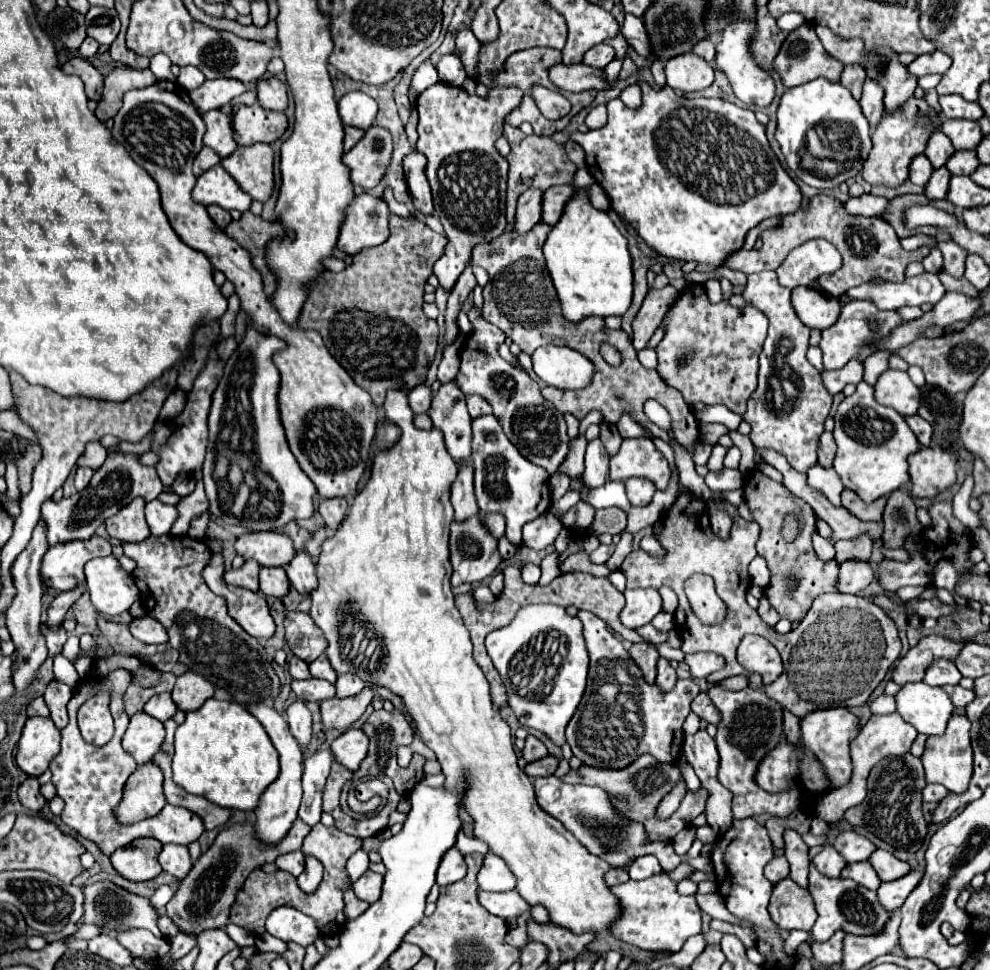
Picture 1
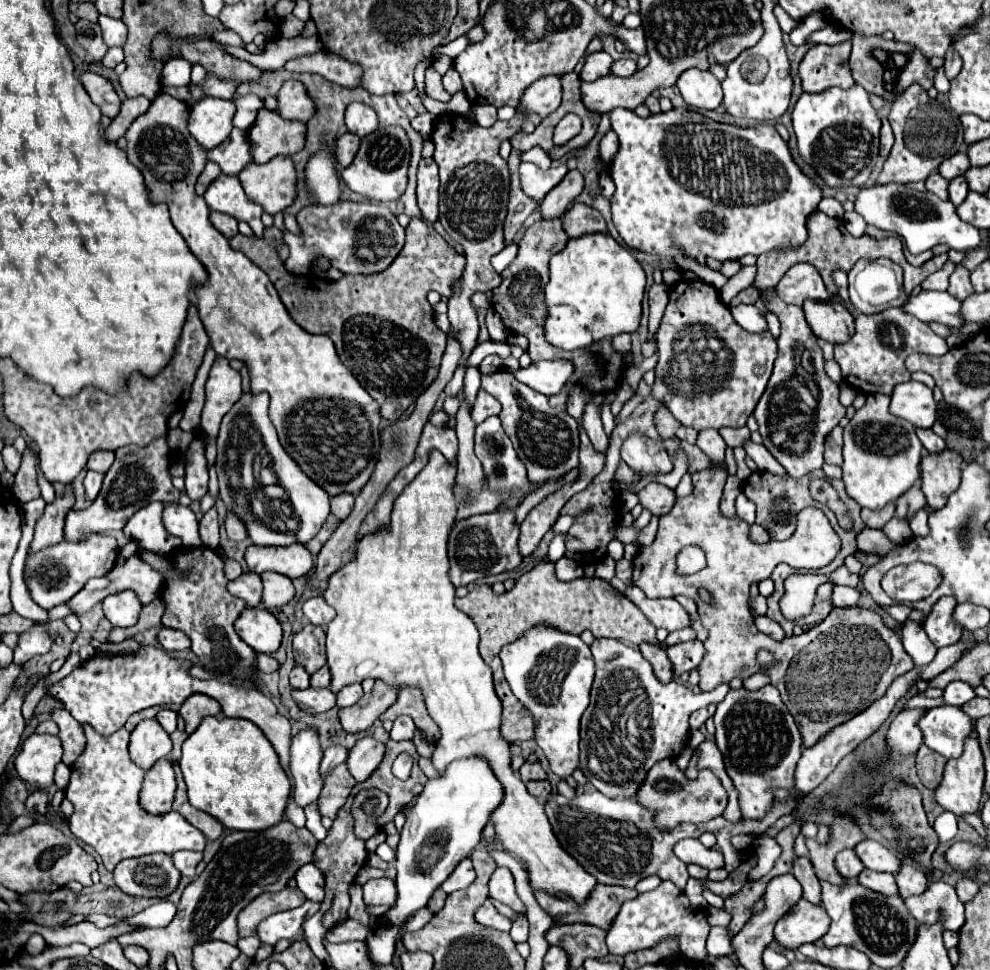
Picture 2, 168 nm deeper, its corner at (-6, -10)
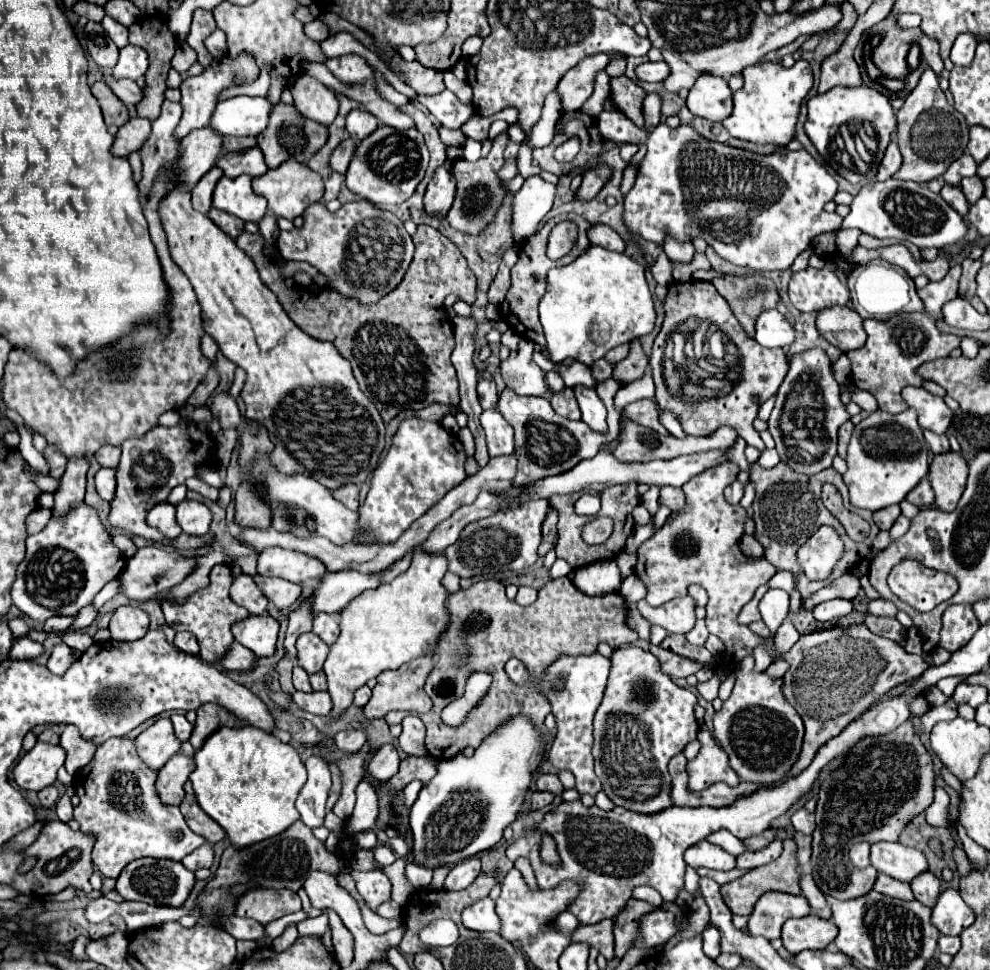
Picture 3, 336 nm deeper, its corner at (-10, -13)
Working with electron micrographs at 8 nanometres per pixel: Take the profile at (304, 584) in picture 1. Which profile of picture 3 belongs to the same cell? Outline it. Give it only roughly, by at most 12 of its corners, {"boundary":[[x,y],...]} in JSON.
{"boundary":[[315,615],[313,633],[327,645],[339,637],[339,617]]}

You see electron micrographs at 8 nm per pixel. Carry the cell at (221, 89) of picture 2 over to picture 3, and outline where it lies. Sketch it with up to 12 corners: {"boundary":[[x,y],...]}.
{"boundary":[[251,55],[213,59],[181,85],[181,141],[209,125],[217,97],[237,81],[251,83],[259,67]]}

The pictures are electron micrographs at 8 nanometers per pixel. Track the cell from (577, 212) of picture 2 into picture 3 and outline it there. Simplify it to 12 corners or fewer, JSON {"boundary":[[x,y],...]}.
{"boundary":[[593,225],[593,245],[625,253],[625,241],[607,225]]}

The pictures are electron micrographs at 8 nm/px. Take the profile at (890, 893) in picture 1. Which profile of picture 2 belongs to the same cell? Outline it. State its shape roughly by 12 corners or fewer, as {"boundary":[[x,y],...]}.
{"boundary":[[931,882],[905,900],[919,924],[933,924],[947,912],[947,930],[965,924],[955,888]]}

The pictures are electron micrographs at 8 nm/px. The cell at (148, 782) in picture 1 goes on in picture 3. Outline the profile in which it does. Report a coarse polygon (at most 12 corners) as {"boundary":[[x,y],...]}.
{"boundary":[[177,753],[159,771],[155,787],[165,805],[183,801],[193,757]]}

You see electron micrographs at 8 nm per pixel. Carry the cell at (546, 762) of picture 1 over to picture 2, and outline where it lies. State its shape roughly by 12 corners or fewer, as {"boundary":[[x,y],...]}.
{"boundary":[[549,780],[527,782],[527,790],[545,800],[551,796]]}

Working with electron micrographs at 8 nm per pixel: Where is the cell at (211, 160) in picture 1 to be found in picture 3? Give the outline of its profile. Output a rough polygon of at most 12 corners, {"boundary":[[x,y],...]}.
{"boundary":[[211,167],[195,189],[193,207],[199,213],[209,213],[213,189],[223,171]]}

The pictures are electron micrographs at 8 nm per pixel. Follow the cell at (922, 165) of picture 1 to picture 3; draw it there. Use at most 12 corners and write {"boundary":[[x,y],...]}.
{"boundary":[[945,185],[941,197],[959,213],[967,215],[969,203],[961,187]]}

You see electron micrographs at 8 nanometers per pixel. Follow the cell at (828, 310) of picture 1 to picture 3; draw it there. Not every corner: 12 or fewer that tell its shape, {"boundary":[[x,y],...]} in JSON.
{"boundary":[[849,307],[819,311],[817,329],[843,353],[867,341],[861,315]]}

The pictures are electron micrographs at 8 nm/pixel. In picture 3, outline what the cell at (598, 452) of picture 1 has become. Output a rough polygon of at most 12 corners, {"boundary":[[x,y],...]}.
{"boundary":[[573,387],[581,419],[607,431],[605,405],[593,387]]}

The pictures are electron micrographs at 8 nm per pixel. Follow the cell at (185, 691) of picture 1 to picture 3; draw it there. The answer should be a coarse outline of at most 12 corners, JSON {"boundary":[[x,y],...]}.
{"boundary":[[215,703],[197,709],[189,743],[199,749],[221,725],[235,727],[237,717]]}

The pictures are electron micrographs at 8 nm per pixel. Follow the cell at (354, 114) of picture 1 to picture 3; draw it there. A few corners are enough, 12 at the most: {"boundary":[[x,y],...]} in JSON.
{"boundary":[[369,111],[347,115],[347,131],[361,141],[379,127]]}

